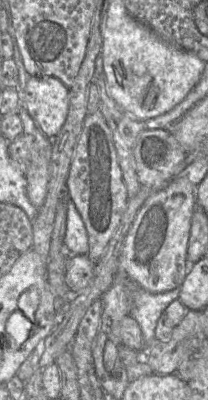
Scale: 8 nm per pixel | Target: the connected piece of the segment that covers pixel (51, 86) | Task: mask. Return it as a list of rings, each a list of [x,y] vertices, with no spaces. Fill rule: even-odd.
[[[30,77],[21,91],[21,105],[40,131],[53,140],[66,122],[69,88],[55,77]]]

